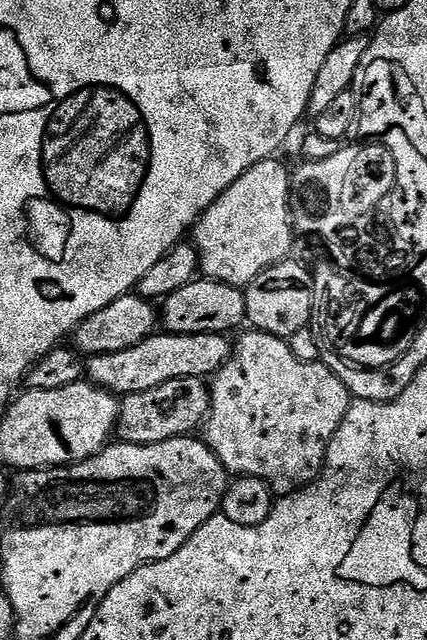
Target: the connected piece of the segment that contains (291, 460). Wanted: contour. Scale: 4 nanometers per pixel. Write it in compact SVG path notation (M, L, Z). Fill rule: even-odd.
M248 329L248 332L240 340L235 340L232 355L224 362L224 366L216 372L211 380L210 390L212 392L212 409L208 413L206 426L202 431L203 438L206 440L209 449L215 451L229 476L243 477L249 475L255 479L260 479L268 484L273 492L280 497L291 495L292 492L308 486L308 484L313 483L315 479L320 477L320 472L324 470L324 458L328 456L330 441L334 437L334 433L338 433L338 425L342 425L342 421L348 412L348 406L354 402L353 396L348 396L347 385L324 364L324 361L315 363L298 361L298 357L294 357L294 349L290 349L287 339L279 339L276 335L255 329Z

